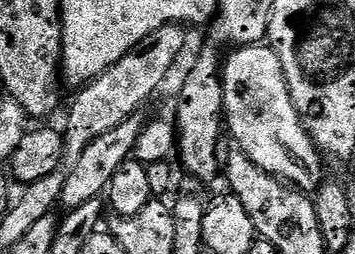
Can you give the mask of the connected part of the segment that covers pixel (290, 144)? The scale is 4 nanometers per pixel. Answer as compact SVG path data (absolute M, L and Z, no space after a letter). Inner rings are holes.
M268 45L240 47L231 50L224 65L224 117L228 131L234 134L237 150L242 151L264 173L297 187L303 193L314 193L323 186L324 156L310 139L300 113L288 93L280 57Z

